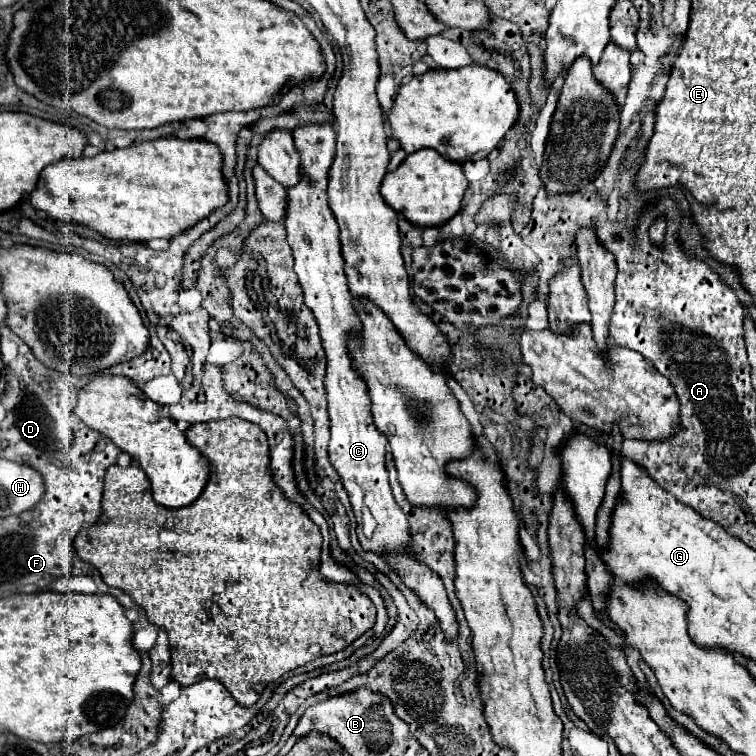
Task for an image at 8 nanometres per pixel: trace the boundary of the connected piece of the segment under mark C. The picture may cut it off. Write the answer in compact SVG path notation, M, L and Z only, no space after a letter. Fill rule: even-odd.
M333 124L297 128L297 136L293 136L293 140L301 154L301 170L305 172L305 178L297 186L287 190L289 212L285 216L285 228L287 228L289 246L295 256L295 272L305 292L305 304L311 308L319 324L319 336L327 354L325 388L327 388L329 418L331 418L329 458L335 470L339 472L345 490L349 492L351 506L359 522L357 536L361 546L365 550L375 550L383 554L385 560L389 560L395 566L397 574L405 580L405 584L417 592L417 596L425 602L427 608L435 612L447 640L453 640L457 634L457 618L453 606L447 600L447 592L443 588L441 578L431 568L425 568L425 564L413 560L413 556L405 552L405 548L409 546L409 524L407 524L407 516L395 504L387 480L387 468L385 468L387 438L385 434L377 432L377 428L373 426L369 390L361 374L353 368L353 358L349 352L349 336L351 334L357 336L361 332L361 320L353 310L351 304L353 296L347 288L345 272L343 272L339 226L327 204L327 174L335 158ZM361 508L363 528L361 528Z

